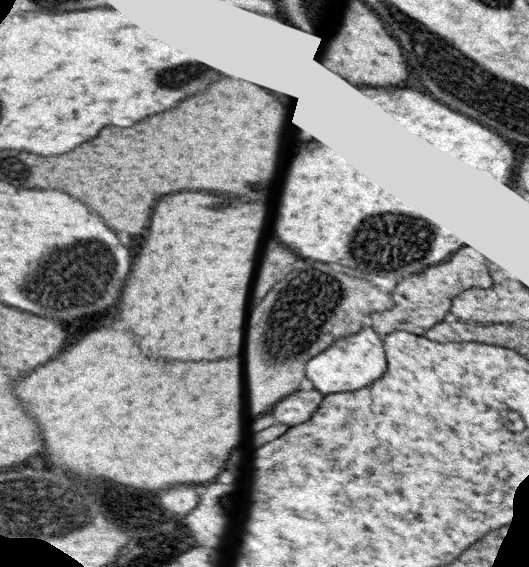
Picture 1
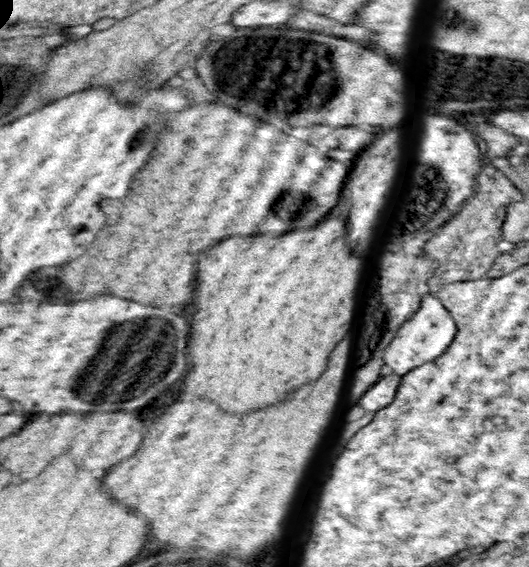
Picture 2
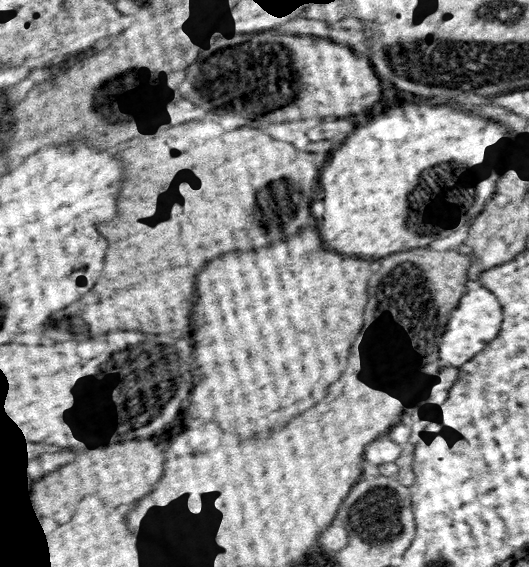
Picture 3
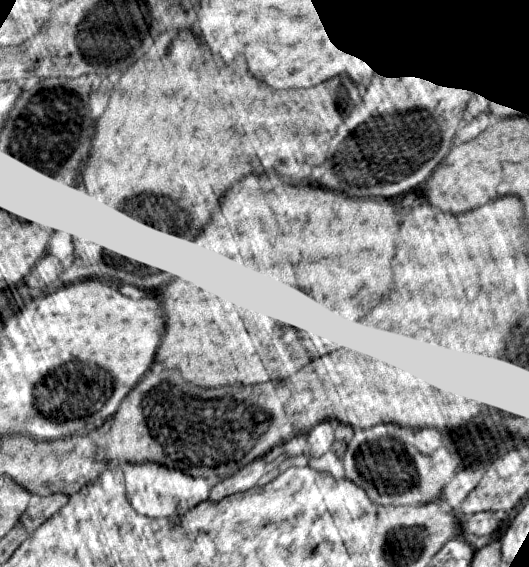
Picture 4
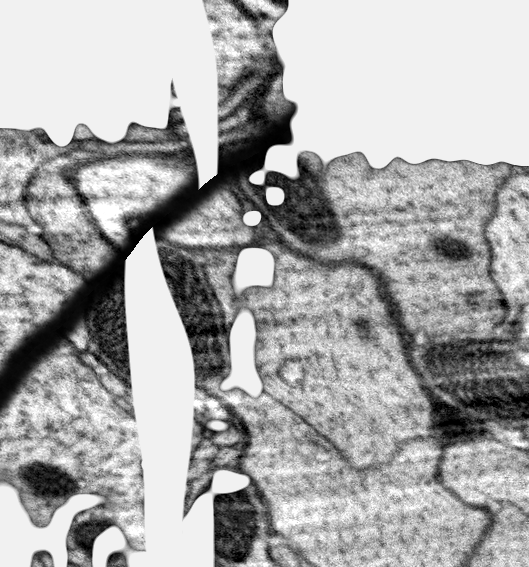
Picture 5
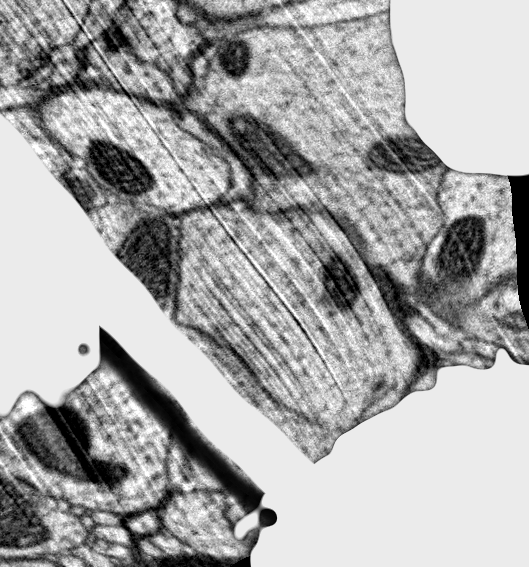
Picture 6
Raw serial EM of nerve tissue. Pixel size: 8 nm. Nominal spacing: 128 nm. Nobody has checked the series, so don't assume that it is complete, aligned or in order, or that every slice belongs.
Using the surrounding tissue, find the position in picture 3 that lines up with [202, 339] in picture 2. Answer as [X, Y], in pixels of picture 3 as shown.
[212, 352]

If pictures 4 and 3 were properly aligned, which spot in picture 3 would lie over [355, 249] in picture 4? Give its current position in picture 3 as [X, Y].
[230, 406]

